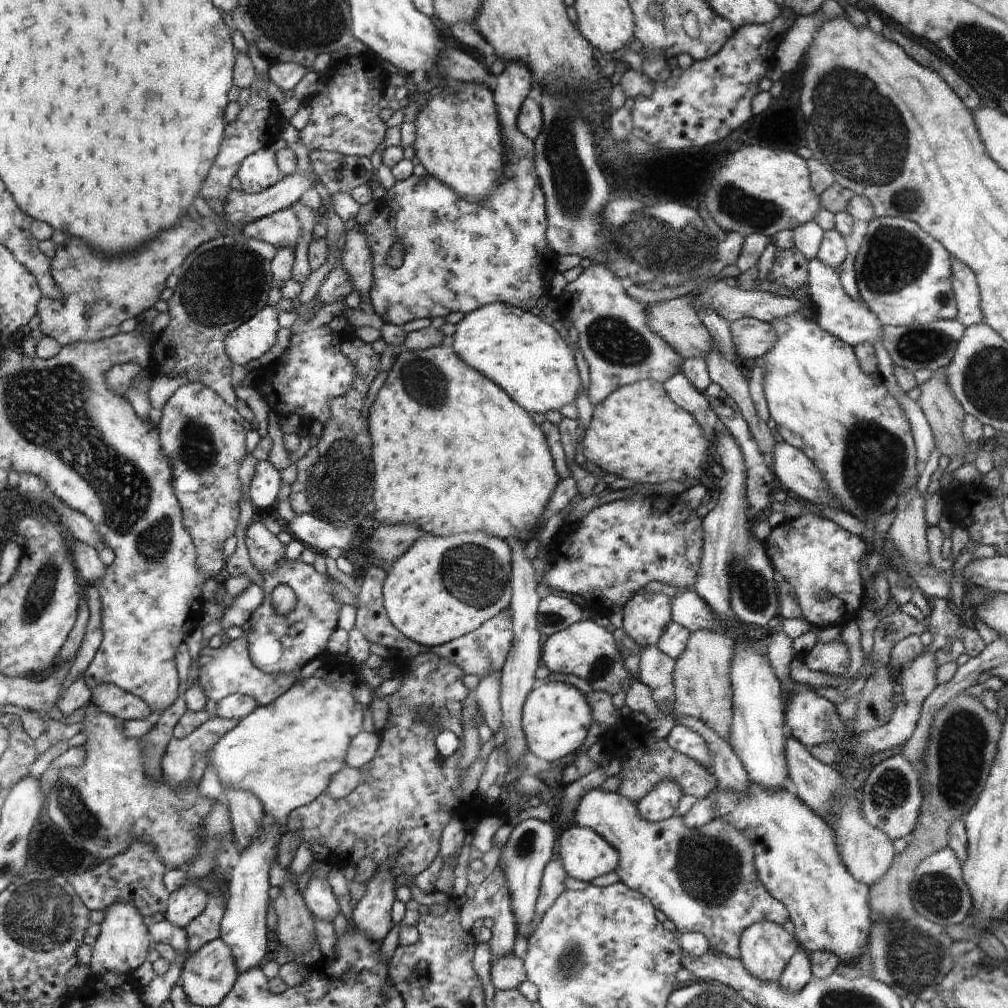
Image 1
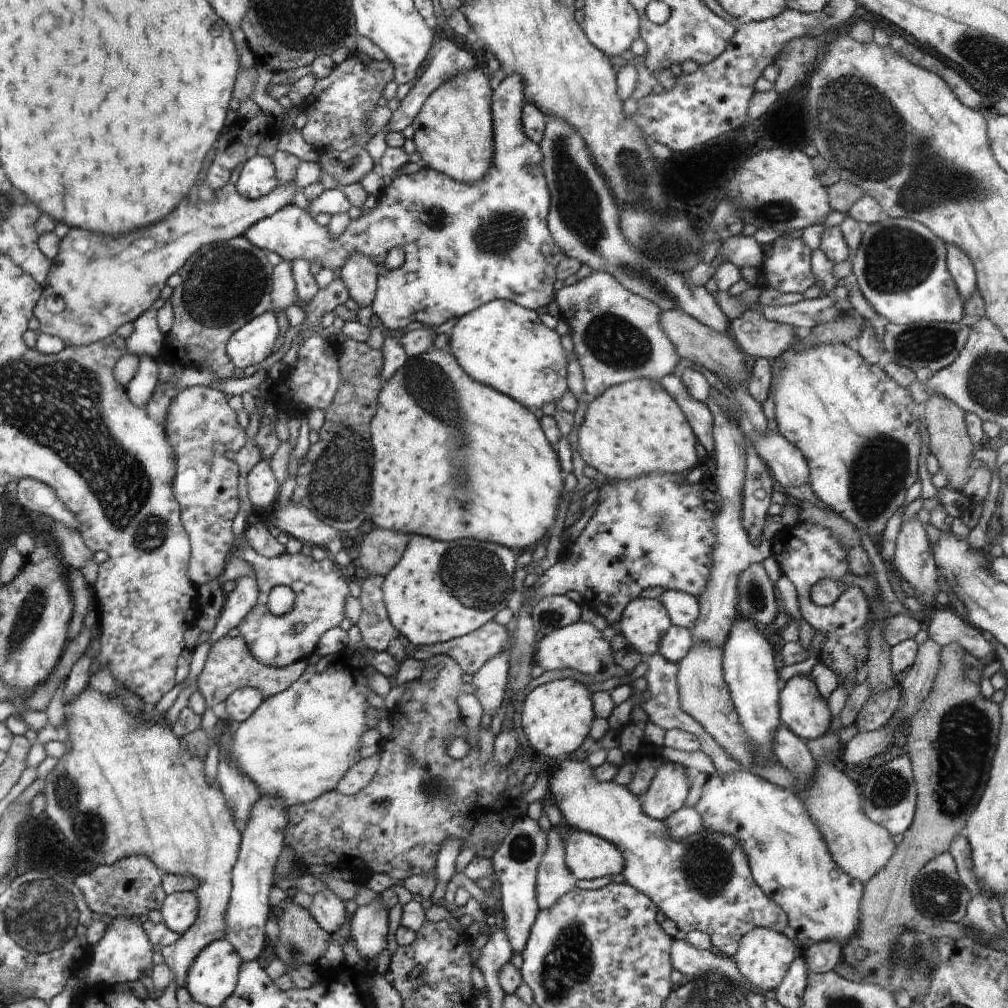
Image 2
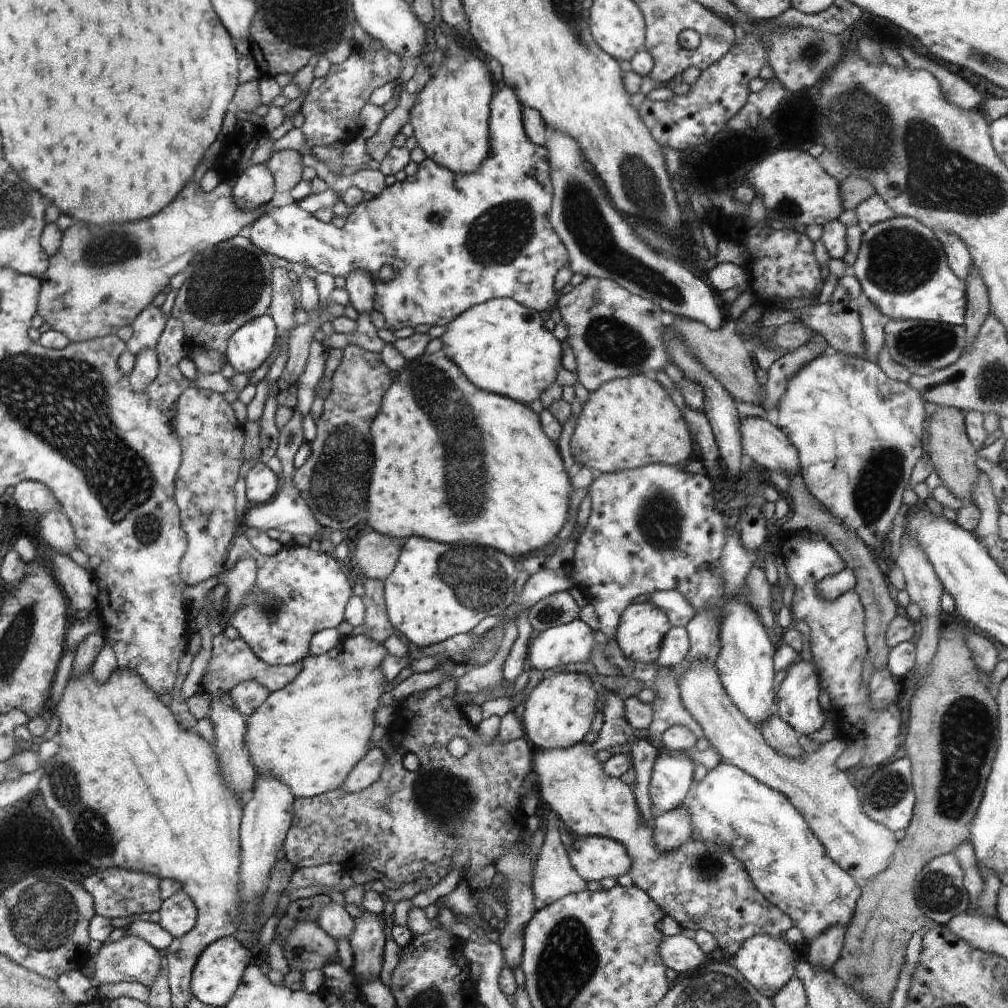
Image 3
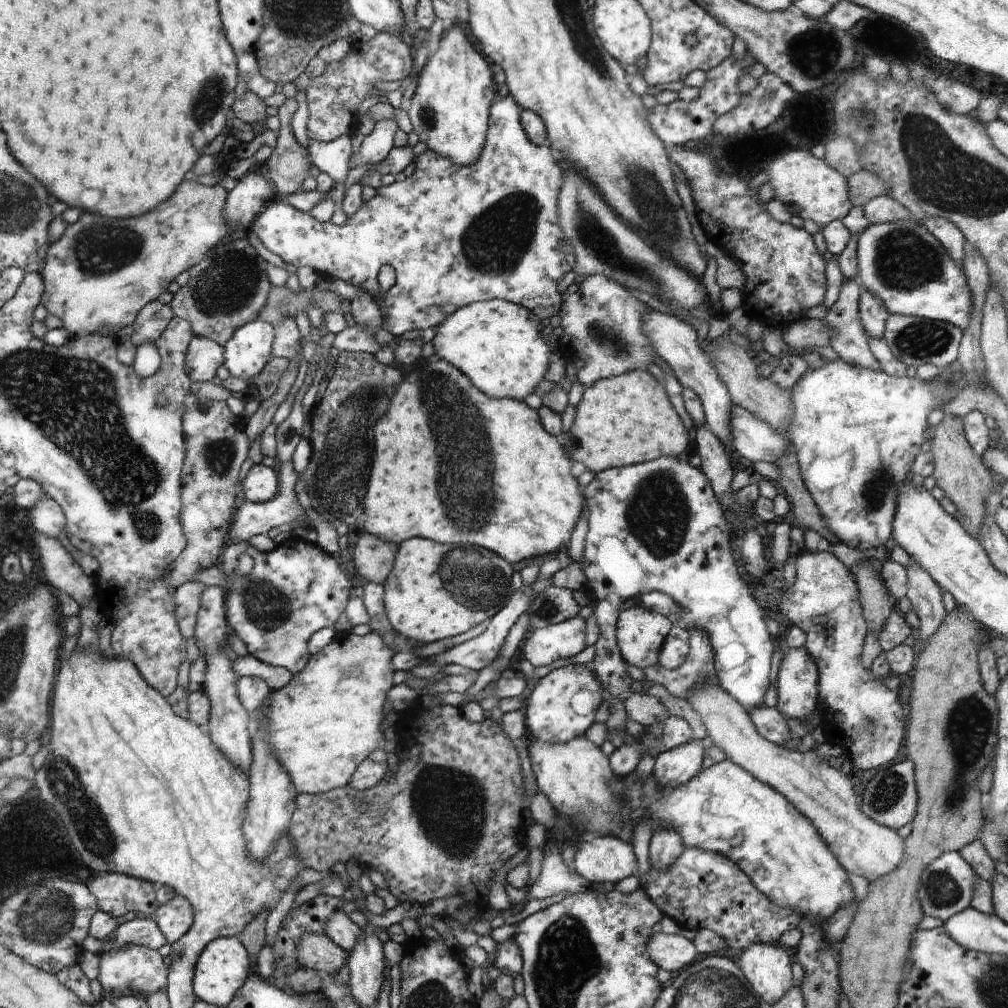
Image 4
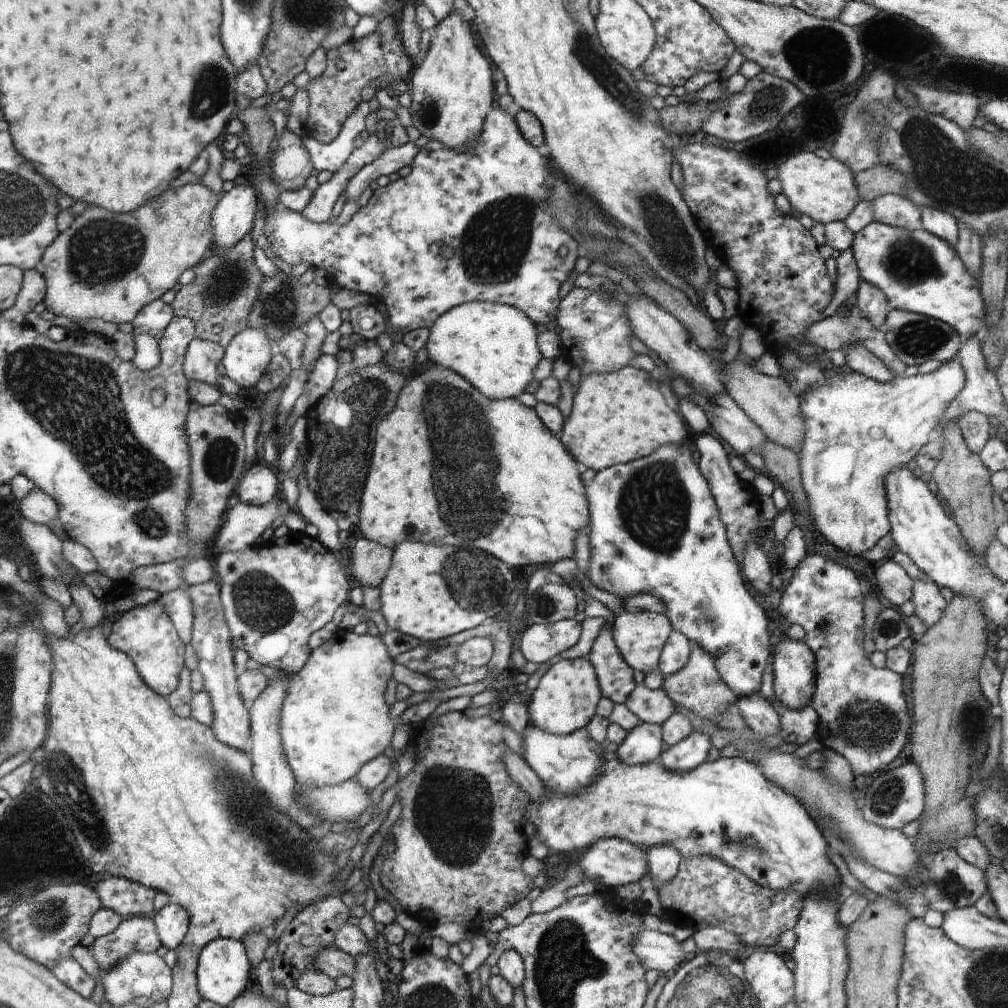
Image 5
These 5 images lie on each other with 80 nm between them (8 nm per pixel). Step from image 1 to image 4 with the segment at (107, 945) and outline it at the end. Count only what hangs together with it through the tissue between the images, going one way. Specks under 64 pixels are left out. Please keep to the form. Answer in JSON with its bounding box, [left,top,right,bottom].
[98,945,169,1001]

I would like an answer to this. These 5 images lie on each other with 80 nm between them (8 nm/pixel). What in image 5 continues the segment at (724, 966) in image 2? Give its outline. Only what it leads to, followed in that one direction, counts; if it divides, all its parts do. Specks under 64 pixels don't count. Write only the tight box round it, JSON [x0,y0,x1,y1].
[633,928,691,975]

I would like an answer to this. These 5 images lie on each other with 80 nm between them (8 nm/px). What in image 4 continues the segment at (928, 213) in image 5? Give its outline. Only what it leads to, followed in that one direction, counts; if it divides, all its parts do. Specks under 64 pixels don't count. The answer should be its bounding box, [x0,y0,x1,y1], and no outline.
[922,217,966,266]

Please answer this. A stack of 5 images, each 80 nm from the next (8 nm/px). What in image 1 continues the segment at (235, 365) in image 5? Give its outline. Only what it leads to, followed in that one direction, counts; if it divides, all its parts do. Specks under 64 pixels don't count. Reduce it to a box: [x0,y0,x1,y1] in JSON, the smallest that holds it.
[225,306,279,367]

